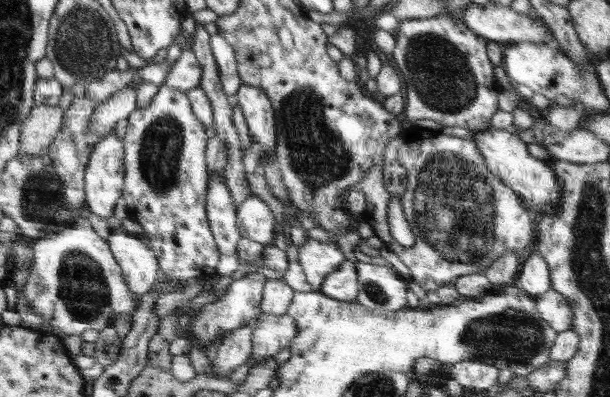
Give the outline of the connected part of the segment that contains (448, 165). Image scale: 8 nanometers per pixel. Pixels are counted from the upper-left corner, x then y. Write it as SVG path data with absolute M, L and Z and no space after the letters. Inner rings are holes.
M415 125L401 129L400 134L388 143L382 157L382 166L372 167L355 187L365 195L367 207L364 221L372 226L383 245L398 255L410 270L413 281L426 292L434 292L443 285L452 284L454 279L462 275L484 272L484 269L502 254L514 250L522 251L532 239L530 211L523 207L520 197L510 187L490 173L482 155L478 153L476 143L472 143L472 138L450 137ZM392 163L402 165L408 172L407 189L400 197L400 204L415 237L411 247L398 244L388 228L390 193L386 191L382 179L383 166Z

